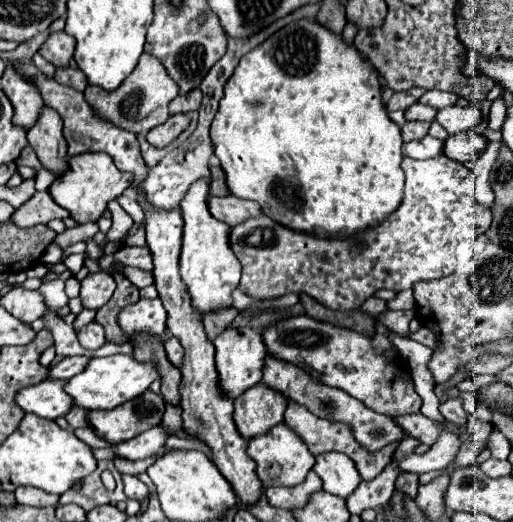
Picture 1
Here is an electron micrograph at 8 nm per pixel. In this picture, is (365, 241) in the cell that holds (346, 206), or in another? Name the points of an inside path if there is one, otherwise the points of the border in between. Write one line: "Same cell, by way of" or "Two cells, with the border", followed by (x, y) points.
Two cells, with the border (298, 232), (325, 239), (348, 239), (348, 236), (352, 236), (352, 234), (379, 226), (392, 212), (395, 212), (400, 207), (403, 197)

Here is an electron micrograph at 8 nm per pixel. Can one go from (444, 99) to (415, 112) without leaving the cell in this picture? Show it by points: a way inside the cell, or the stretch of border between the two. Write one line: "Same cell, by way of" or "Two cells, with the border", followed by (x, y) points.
Two cells, with the border (418, 103), (432, 106), (432, 108), (436, 108), (437, 111)

